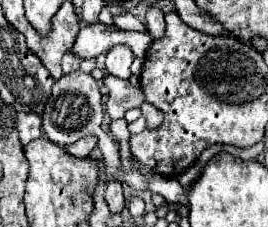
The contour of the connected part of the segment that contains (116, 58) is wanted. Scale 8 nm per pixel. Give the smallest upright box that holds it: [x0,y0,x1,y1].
[106,46,134,78]

